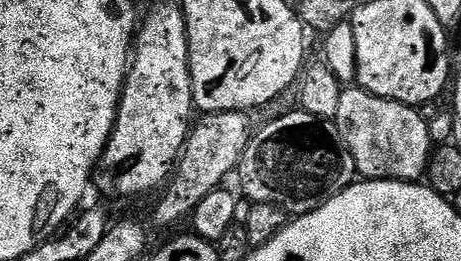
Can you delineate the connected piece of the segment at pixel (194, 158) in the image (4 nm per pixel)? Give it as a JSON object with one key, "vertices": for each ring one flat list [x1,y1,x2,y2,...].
{"vertices":[[222,111,219,114,204,114,201,121,194,124,190,130,190,135,186,140,182,153,176,164,171,180,166,186,165,197,158,203,154,213,154,221,161,227,167,227,179,222,181,219,185,220,198,207,199,202,207,193,216,190,222,183,220,183,232,170,233,172,238,168,241,162,241,156,244,155,246,148,249,145,253,136,253,128,251,129,252,119,246,112,241,111]]}

